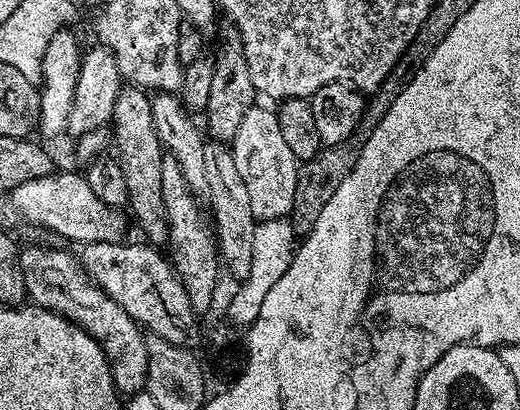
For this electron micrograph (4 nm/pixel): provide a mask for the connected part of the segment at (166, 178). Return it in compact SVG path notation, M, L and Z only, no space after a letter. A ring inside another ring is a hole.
M168 152L163 156L162 182L163 211L167 215L169 224L167 257L187 291L187 299L191 299L191 307L198 315L205 315L205 312L212 307L213 296L217 293L219 254L215 233L207 224L207 217L203 209L203 214L201 214L201 209L197 206L196 201L198 198L184 179L179 163L173 154ZM205 221L207 226L205 226Z

